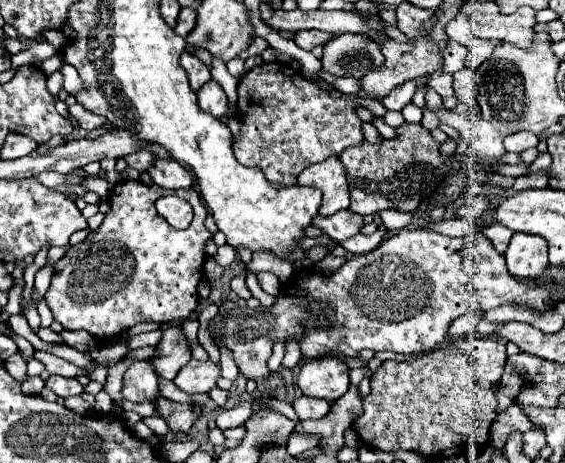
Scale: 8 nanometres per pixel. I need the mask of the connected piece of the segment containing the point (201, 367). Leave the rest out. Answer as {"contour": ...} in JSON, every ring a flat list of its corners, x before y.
{"contour":[[190,359,190,363,186,363,176,375,174,383,186,393,204,393,214,389,218,379,220,379,218,363,214,363,212,359,206,359,206,361]]}

